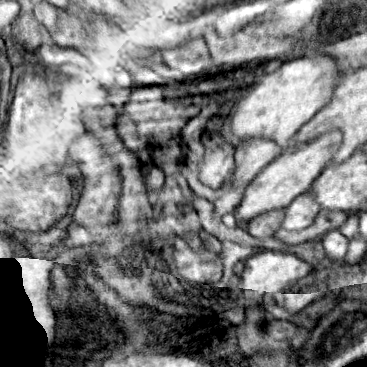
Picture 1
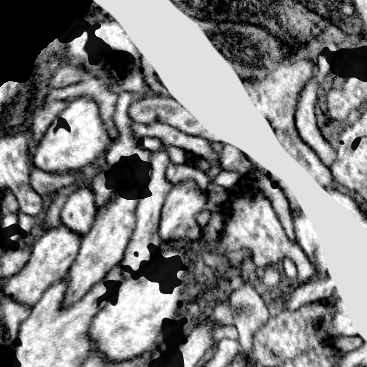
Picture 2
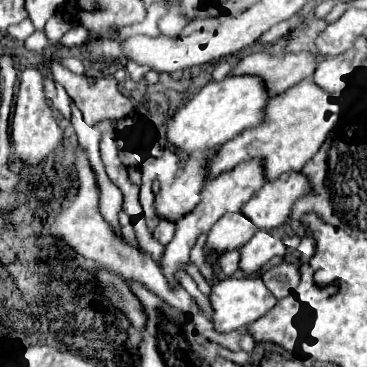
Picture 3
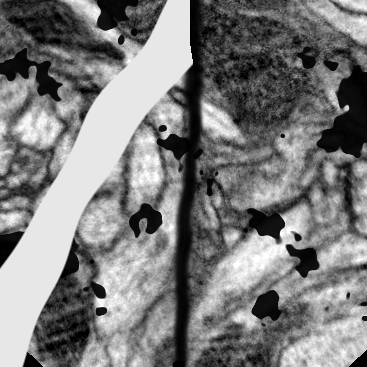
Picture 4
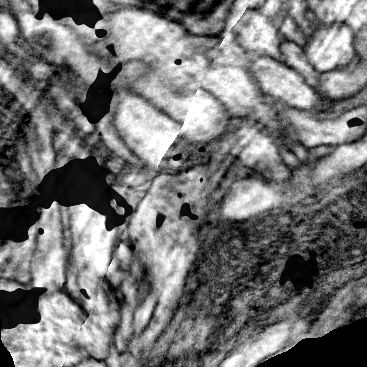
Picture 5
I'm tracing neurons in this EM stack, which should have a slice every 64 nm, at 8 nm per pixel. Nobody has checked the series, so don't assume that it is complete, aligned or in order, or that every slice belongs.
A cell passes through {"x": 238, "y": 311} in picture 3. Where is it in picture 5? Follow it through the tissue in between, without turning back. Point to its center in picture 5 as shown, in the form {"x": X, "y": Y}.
{"x": 330, "y": 47}

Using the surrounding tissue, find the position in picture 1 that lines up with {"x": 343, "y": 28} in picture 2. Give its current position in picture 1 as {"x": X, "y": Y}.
{"x": 25, "y": 251}

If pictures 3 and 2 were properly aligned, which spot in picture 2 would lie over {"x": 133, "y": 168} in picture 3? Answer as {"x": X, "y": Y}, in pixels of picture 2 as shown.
{"x": 238, "y": 187}

